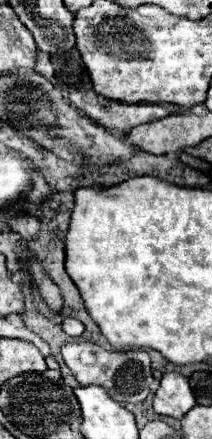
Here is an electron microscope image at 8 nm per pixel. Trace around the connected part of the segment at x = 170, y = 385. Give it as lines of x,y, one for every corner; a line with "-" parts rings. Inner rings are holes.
165,374
160,381
159,390
155,392
153,408
161,416
171,418
183,418
191,408
195,406
195,396
191,392
189,382
181,374

